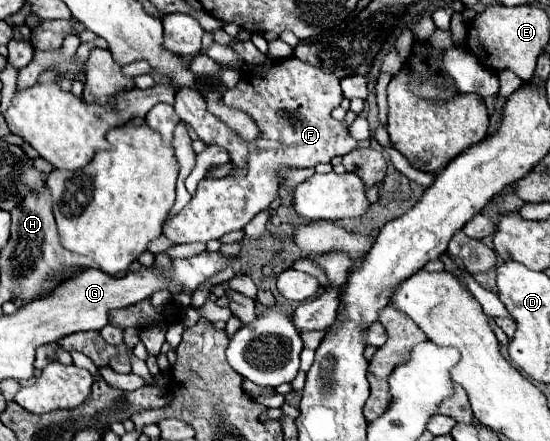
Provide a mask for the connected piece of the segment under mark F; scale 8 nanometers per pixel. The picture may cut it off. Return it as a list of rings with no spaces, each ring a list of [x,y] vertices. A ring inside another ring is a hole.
[[[295,57],[289,59],[281,59],[275,61],[267,73],[267,77],[253,77],[251,73],[245,73],[243,79],[239,81],[237,87],[229,89],[223,97],[225,105],[237,107],[241,111],[247,111],[255,123],[261,129],[261,139],[255,143],[243,143],[229,127],[225,127],[225,123],[221,123],[215,115],[211,115],[205,107],[205,101],[199,97],[197,91],[191,89],[181,89],[175,93],[175,101],[177,105],[173,105],[175,113],[181,119],[187,119],[189,125],[195,129],[197,137],[203,143],[215,143],[227,149],[231,163],[235,167],[235,173],[229,173],[223,179],[207,179],[205,185],[199,185],[197,195],[192,197],[189,203],[183,207],[183,211],[179,211],[175,217],[171,217],[165,225],[163,225],[163,235],[171,241],[171,243],[191,243],[191,241],[211,241],[211,239],[221,239],[225,233],[231,231],[239,231],[243,229],[257,213],[265,211],[275,199],[277,199],[277,191],[279,191],[279,183],[277,183],[277,171],[283,167],[315,167],[317,163],[329,163],[333,157],[337,155],[347,155],[349,151],[353,151],[357,147],[357,141],[349,137],[347,133],[347,125],[343,121],[335,121],[329,113],[341,103],[343,93],[339,87],[339,79],[331,73],[323,73],[319,67],[303,63]]]

